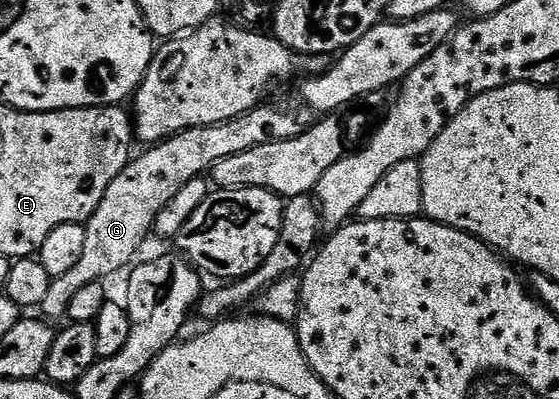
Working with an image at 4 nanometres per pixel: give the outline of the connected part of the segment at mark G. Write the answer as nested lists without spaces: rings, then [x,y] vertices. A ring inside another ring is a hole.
[[[263,103],[257,109],[248,111],[231,121],[215,125],[201,125],[174,133],[166,140],[158,142],[157,145],[149,146],[145,150],[147,153],[142,153],[139,157],[137,154],[126,164],[124,171],[120,171],[120,175],[116,175],[116,179],[112,179],[112,183],[108,183],[108,191],[104,191],[104,199],[100,199],[100,207],[96,207],[94,214],[84,223],[86,226],[84,255],[80,255],[80,263],[76,263],[76,267],[72,267],[72,271],[51,280],[48,295],[44,295],[44,303],[40,306],[41,316],[47,322],[58,323],[61,317],[65,318],[69,314],[72,298],[82,288],[88,287],[88,283],[105,282],[106,277],[112,276],[113,273],[118,273],[121,269],[129,270],[134,265],[134,256],[140,248],[140,243],[143,243],[144,239],[154,232],[156,215],[160,215],[160,211],[164,211],[164,207],[168,207],[168,203],[172,203],[172,198],[179,193],[180,187],[184,187],[184,183],[192,183],[192,179],[209,174],[214,165],[220,163],[220,159],[241,155],[244,151],[252,151],[253,148],[262,147],[264,144],[296,140],[298,136],[304,135],[310,129],[312,113],[309,108],[277,109],[276,106],[270,104]]]

